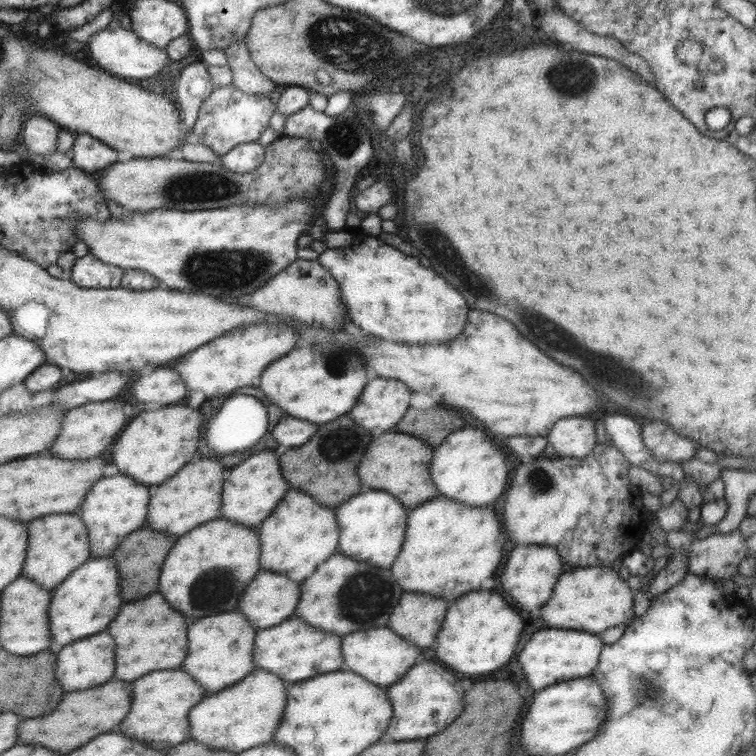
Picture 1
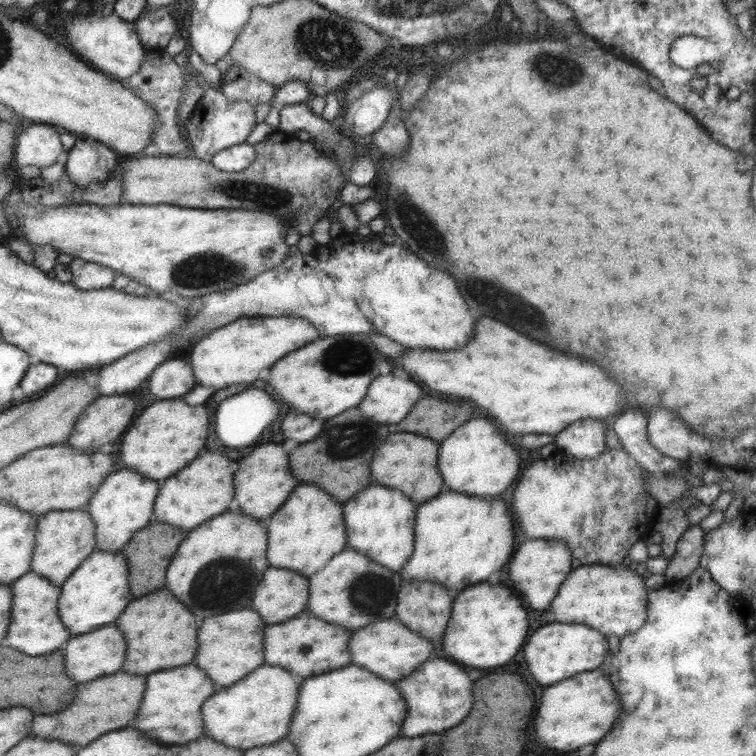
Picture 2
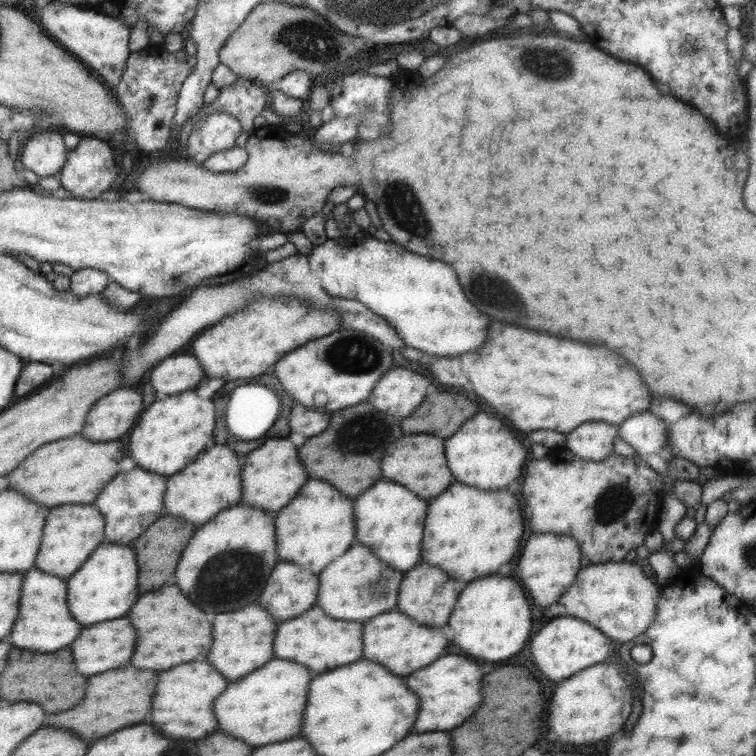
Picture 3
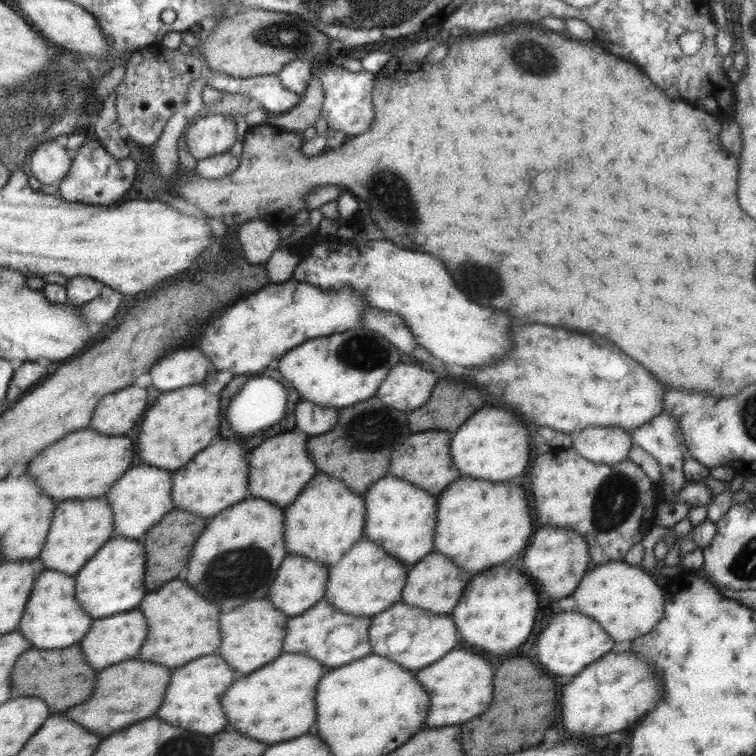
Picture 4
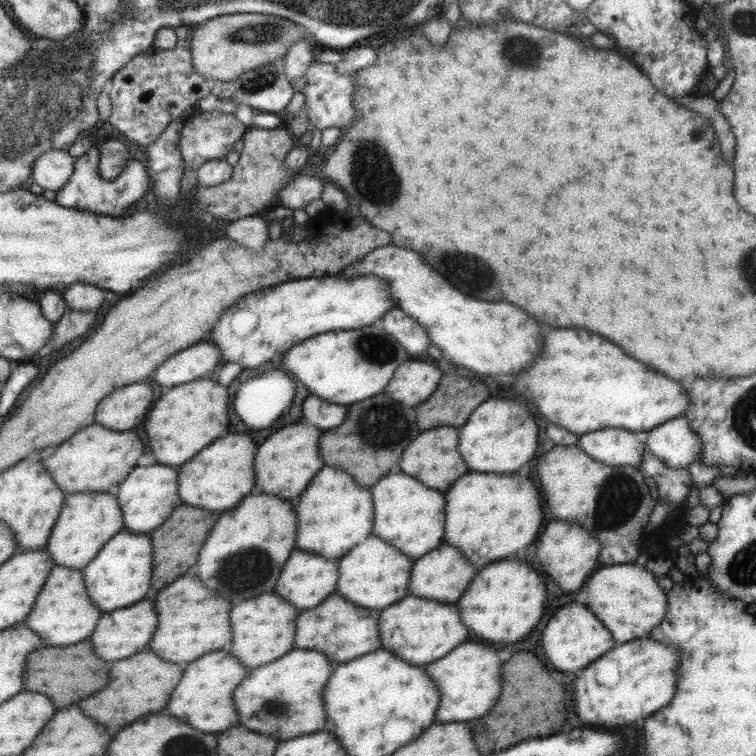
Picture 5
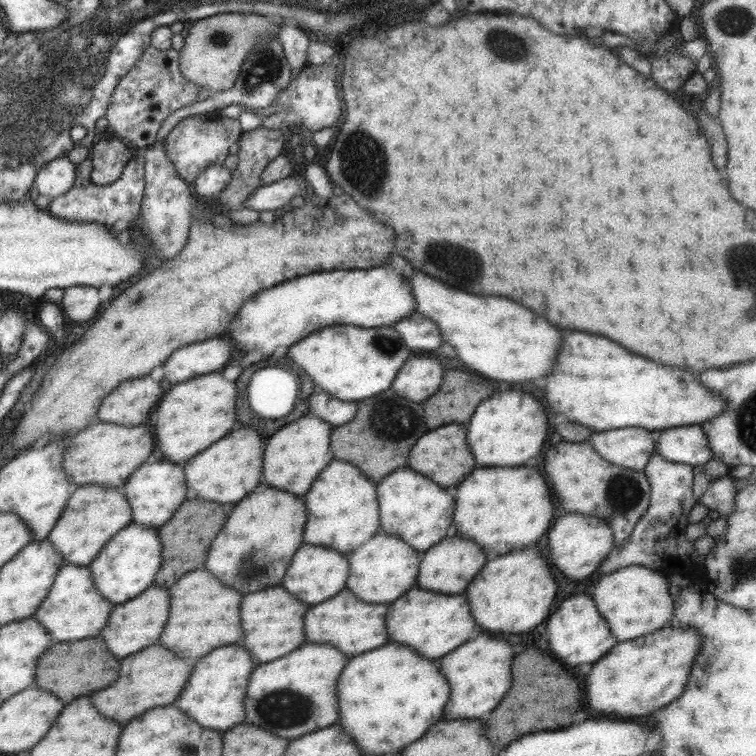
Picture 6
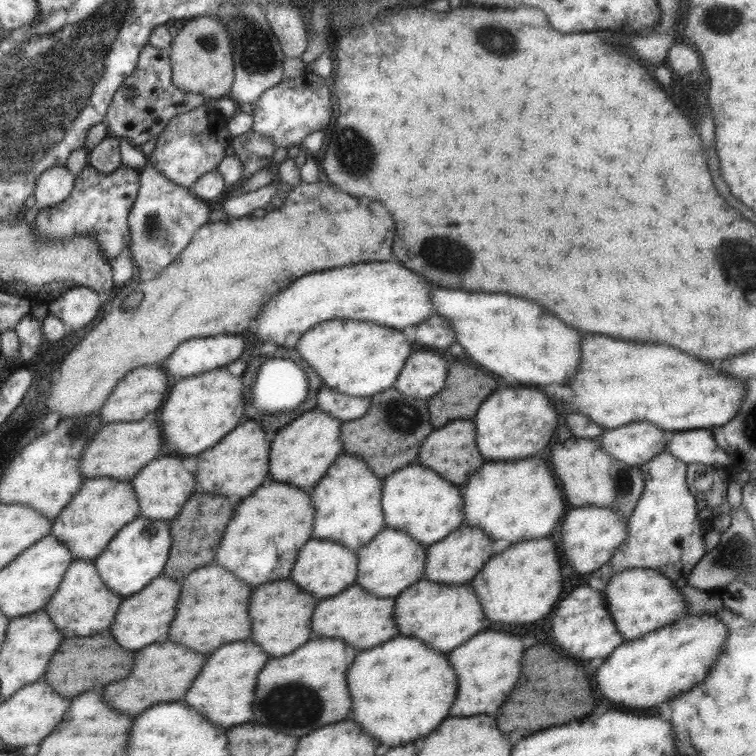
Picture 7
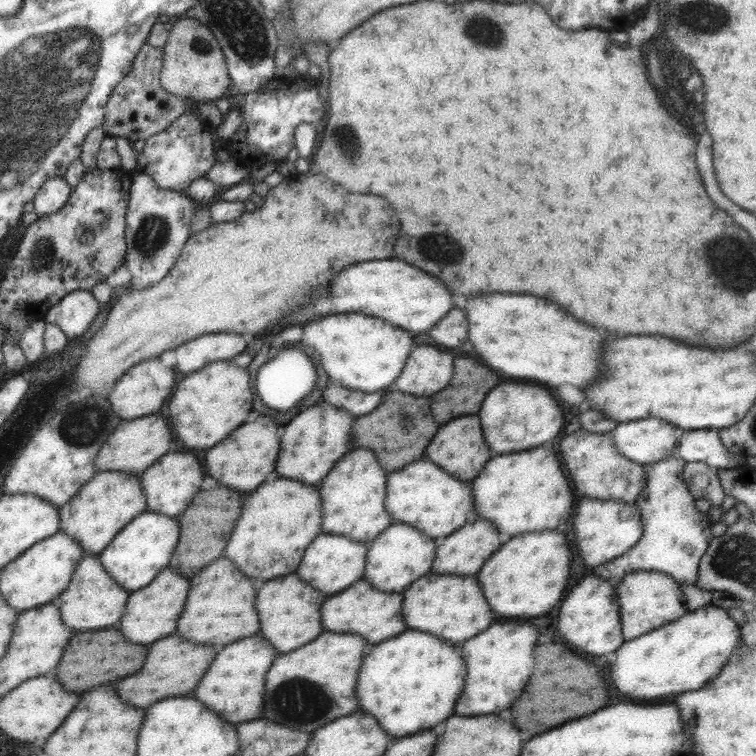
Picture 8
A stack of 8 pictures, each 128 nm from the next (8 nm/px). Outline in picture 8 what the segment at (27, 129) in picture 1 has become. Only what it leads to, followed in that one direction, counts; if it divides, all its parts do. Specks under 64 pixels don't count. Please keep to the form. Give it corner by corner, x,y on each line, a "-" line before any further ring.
62,176
48,178
35,194
33,212
39,216
47,216
57,212
69,199
72,188

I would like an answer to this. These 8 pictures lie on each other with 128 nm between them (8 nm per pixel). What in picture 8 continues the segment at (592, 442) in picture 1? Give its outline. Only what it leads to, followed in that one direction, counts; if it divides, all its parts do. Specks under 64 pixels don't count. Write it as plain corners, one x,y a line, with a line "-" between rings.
641,418
617,423
610,435
621,456
645,466
673,456
681,430
659,418

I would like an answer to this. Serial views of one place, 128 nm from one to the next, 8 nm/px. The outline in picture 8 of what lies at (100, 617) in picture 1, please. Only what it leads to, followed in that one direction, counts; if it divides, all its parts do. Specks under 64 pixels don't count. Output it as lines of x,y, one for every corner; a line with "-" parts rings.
146,509
128,522
98,557
119,586
129,592
139,590
147,586
160,570
169,567
179,535
176,518

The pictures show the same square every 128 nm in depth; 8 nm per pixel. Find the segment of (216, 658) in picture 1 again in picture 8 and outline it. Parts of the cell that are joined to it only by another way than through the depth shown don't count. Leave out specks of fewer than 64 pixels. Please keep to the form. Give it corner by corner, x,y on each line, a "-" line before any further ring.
287,574
281,578
267,580
261,590
257,590
255,610
261,622
261,634
266,638
277,652
291,652
308,642
311,642
324,628
319,618
319,604
325,596
299,576

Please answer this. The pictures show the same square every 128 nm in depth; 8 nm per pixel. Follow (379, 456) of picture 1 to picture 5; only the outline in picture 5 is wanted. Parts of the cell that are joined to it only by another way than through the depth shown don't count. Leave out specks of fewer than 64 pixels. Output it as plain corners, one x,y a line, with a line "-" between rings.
441,426
421,431
404,449
396,469
416,478
429,488
446,491
462,474
468,471
458,451
459,428

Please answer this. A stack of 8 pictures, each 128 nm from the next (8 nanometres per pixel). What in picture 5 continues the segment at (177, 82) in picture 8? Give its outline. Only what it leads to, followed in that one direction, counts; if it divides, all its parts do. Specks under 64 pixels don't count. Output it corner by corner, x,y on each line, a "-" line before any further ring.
235,13
224,14
197,24
197,28
190,35
190,52
192,69
200,74
208,82
219,80
221,82
233,82
240,74
254,69
262,64
281,59
285,56
287,48
291,48
297,39
306,40
311,48
321,51
325,46
317,42
306,32
302,26
271,14

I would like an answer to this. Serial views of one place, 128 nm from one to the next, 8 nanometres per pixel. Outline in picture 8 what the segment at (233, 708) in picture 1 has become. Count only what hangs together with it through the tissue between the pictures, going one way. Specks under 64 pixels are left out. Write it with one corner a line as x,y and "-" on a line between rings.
323,630
311,642
289,654
277,654
265,676
265,706
261,716
295,730
311,732
329,720
358,710
355,686
363,654
371,647
367,644
358,634
333,634

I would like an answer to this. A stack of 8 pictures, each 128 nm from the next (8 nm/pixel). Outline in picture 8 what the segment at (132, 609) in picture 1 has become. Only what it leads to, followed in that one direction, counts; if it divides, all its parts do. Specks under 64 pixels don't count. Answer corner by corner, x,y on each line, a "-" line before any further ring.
227,558
215,559
197,576
191,578
185,608
177,620
177,634
201,644
225,646
239,638
251,636
259,630
259,618
255,612
255,586
253,580
243,576

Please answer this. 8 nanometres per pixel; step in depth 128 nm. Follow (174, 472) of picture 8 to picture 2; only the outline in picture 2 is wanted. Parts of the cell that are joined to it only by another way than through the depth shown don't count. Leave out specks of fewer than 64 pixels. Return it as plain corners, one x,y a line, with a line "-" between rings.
119,468
105,477
89,499
85,510
95,526
96,549
119,551
135,532
142,530
153,519
154,502
160,482
131,469

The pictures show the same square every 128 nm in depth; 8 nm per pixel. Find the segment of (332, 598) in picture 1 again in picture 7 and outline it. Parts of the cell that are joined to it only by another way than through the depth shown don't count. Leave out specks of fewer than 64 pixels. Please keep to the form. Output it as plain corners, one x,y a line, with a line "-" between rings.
384,527
356,551
359,562
355,584
381,598
396,597
402,590
424,578
427,551
427,545
414,541
409,534

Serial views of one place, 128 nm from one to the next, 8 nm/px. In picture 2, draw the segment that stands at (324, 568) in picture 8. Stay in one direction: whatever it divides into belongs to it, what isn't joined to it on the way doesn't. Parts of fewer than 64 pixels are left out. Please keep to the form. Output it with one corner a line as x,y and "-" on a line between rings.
270,566
263,572
261,582
257,584
253,592
251,608
259,613
267,625
285,622
306,609
308,586
308,577
299,574
296,570

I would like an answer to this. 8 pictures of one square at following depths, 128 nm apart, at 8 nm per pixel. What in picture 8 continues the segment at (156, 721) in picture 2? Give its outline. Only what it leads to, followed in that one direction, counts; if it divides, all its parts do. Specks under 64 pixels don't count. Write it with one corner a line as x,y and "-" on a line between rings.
253,634
249,638
243,638
241,642
239,640
231,642
217,652
211,666
207,668
191,695
205,704
207,709
214,710
221,718
225,718
227,722
237,724
255,720
261,716
263,710
265,672
269,670
273,656
275,656
273,646
269,646
269,641
261,634

